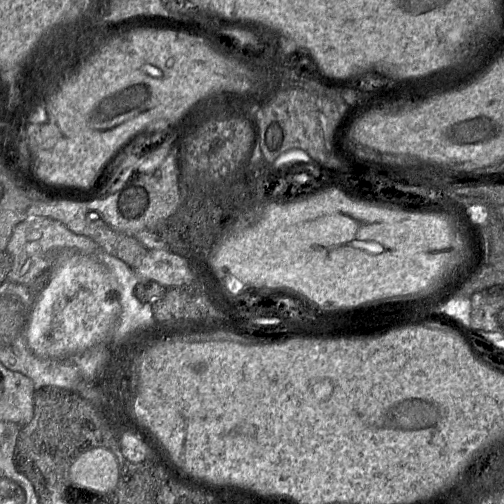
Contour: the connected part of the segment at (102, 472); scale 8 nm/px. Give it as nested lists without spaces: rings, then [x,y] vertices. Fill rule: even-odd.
[[[95,447],[80,453],[69,470],[70,483],[74,488],[83,489],[87,495],[108,493],[114,490],[119,479],[118,462],[115,455],[107,448]]]

